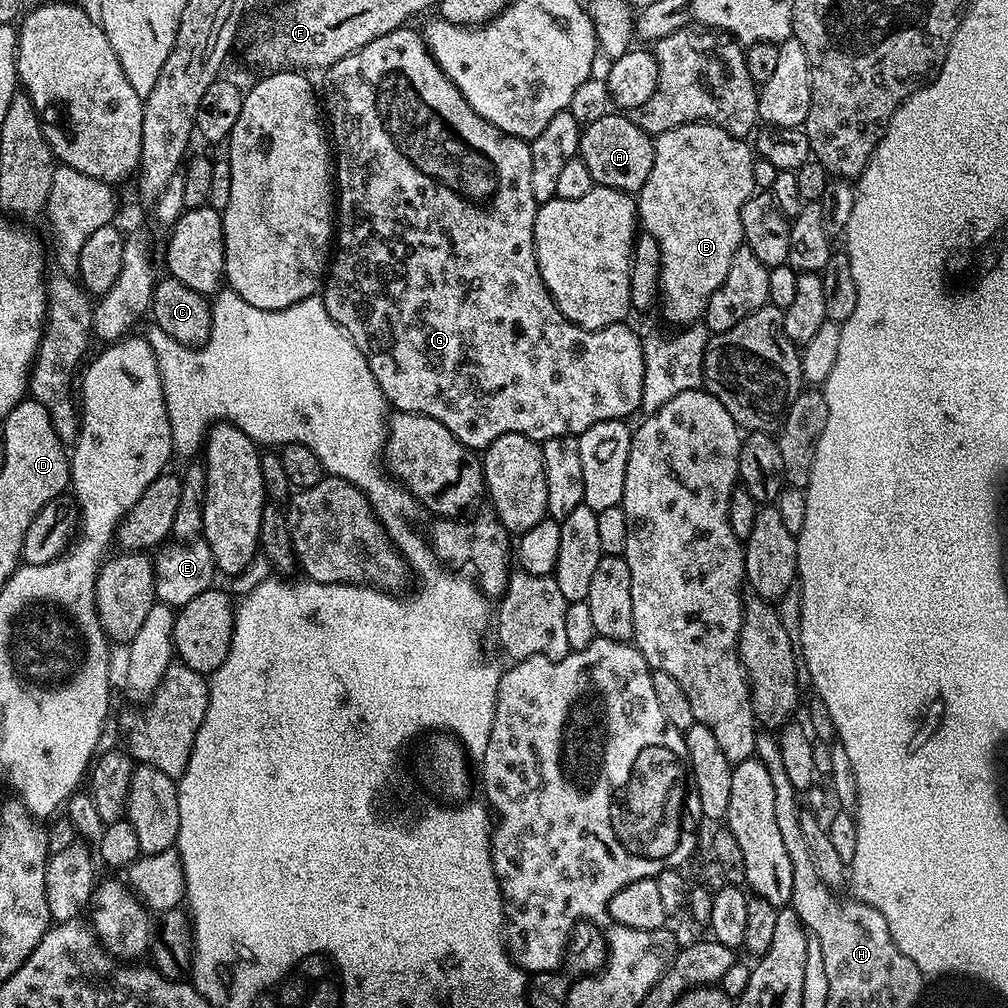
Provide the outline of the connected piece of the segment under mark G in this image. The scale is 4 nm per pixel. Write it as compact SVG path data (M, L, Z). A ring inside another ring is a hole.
M412 26L399 28L390 34L382 34L382 38L374 38L374 42L366 42L366 46L362 46L362 50L358 50L354 54L350 54L346 58L331 64L323 73L323 76L322 108L326 113L327 127L330 129L330 144L334 149L334 188L338 193L338 223L334 228L334 255L331 257L330 267L327 269L322 281L322 299L330 318L340 327L340 331L348 333L348 337L354 342L354 346L358 346L358 350L362 350L362 354L366 358L366 362L370 366L370 370L374 374L374 378L389 405L396 412L413 412L419 416L429 416L438 422L442 422L442 426L446 426L446 430L450 430L450 434L454 434L454 438L458 438L467 448L473 450L488 448L490 442L494 442L494 438L502 438L502 434L522 434L532 440L541 442L555 436L579 437L581 432L590 430L590 426L594 426L598 422L624 420L628 418L632 411L637 411L641 407L643 396L643 346L641 344L641 333L638 334L634 329L627 328L629 325L624 322L611 324L598 330L579 328L578 325L571 324L562 314L562 310L558 310L554 298L548 292L547 286L542 282L542 274L538 270L536 247L534 246L534 218L536 217L538 205L534 198L534 190L530 190L529 141L519 140L516 136L498 130L498 126L486 122L486 118L482 118L476 113L470 106L470 102L466 102L466 98L462 98L458 86L454 86L454 82L450 82L450 78L446 78L446 74L438 66L438 62L429 52L427 44L424 43L423 35L417 29L415 32Z

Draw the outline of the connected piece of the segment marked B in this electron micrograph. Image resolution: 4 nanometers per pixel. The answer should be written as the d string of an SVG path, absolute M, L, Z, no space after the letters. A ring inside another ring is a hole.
M707 122L683 124L655 137L654 166L650 166L650 178L638 193L638 220L643 231L658 242L664 316L676 326L692 325L703 317L710 298L726 278L726 270L730 270L734 254L744 244L742 206L757 191L752 169L754 152L744 143L727 127Z

